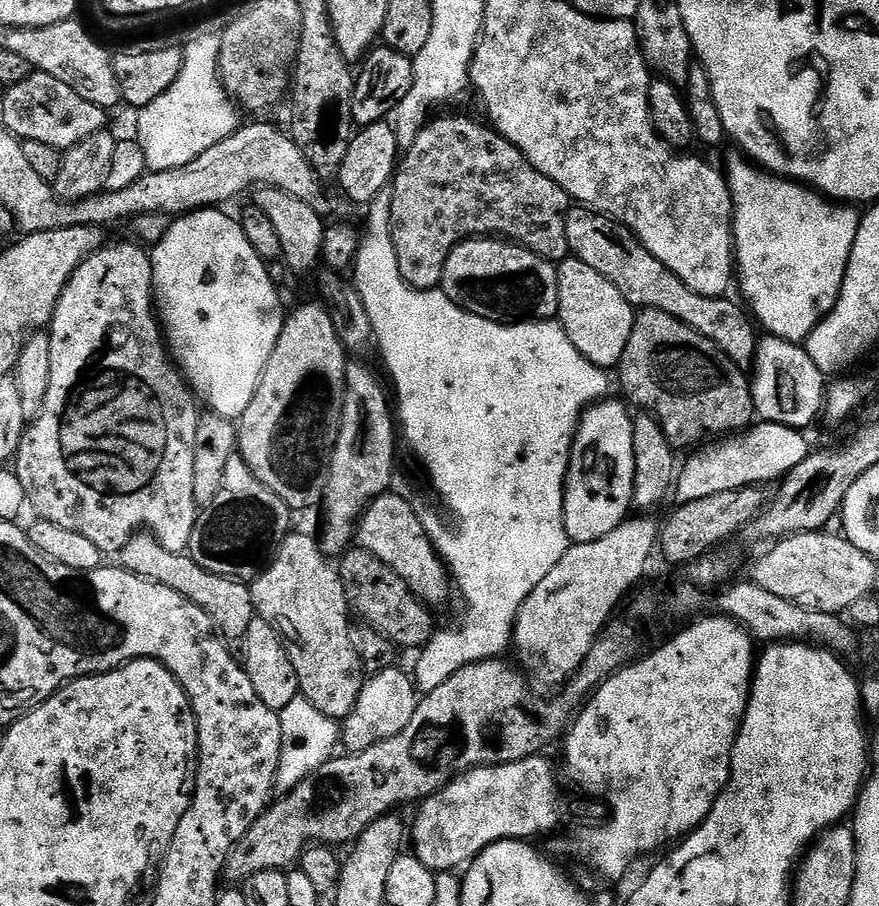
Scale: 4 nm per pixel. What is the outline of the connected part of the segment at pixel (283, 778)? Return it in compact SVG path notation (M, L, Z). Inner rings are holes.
M302 695L296 696L293 702L283 708L280 712L280 721L282 722L282 754L278 758L274 789L277 797L290 794L294 786L306 782L306 778L310 778L310 774L314 774L318 766L322 766L337 755L342 744L342 728L338 721L322 714Z

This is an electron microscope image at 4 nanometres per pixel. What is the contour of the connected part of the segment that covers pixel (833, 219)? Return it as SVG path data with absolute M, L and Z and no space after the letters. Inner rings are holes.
M743 154L735 155L728 160L726 179L732 195L732 235L738 288L740 284L745 298L752 303L750 312L755 323L767 335L793 342L807 341L814 329L836 309L846 266L854 250L861 213L855 207L833 203L806 184L774 176Z

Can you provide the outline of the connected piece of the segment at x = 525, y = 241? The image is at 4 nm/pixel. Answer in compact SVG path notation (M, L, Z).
M440 116L437 120L436 117L429 119L426 127L414 138L414 146L410 146L410 150L403 153L390 185L390 196L391 192L392 205L388 208L386 220L392 225L394 250L398 254L398 270L402 274L404 281L411 288L420 288L424 292L439 289L442 270L446 266L446 258L450 258L450 250L454 250L454 246L458 246L464 240L471 240L482 236L494 236L510 240L514 244L521 244L524 248L530 249L534 254L538 254L542 258L553 262L569 259L568 239L566 238L566 218L570 211L568 192L562 190L562 186L558 186L558 182L546 178L546 174L538 171L524 157L522 150L518 150L518 146L514 146L505 136L501 136L495 128L487 123L481 122L479 124L478 121L471 120L468 116Z

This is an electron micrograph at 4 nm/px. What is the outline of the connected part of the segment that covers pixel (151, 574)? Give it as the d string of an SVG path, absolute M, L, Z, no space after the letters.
M141 530L127 537L118 553L118 559L127 572L144 576L162 586L170 586L170 590L178 590L182 598L190 598L194 606L206 610L219 635L229 641L243 641L246 630L250 630L250 622L257 619L252 589L245 581L222 578L222 574L210 574L210 570L202 570L202 566L198 566L198 562L194 562L194 558L187 552L166 550L166 546L162 546L162 542L158 542L147 531Z

